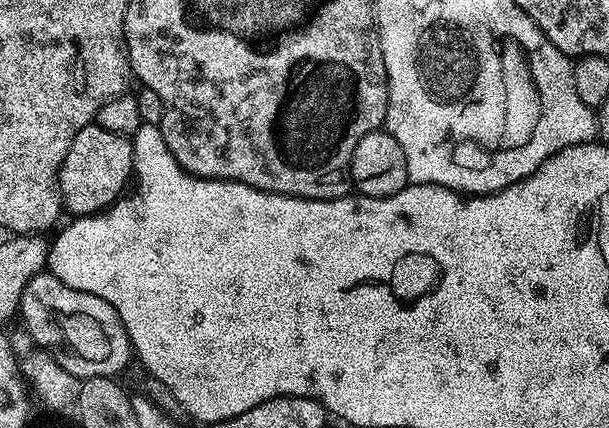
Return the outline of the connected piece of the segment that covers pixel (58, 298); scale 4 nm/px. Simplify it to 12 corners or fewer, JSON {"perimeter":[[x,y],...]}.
{"perimeter":[[43,270],[20,320],[79,381],[132,360],[112,306]]}

